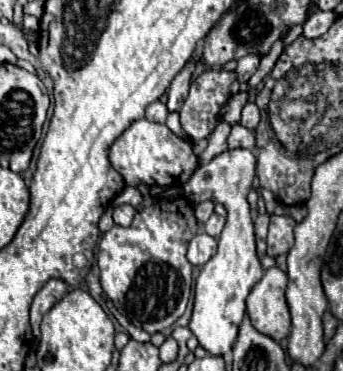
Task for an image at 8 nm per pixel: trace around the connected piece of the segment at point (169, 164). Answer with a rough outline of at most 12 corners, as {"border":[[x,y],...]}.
{"border":[[135,120],[109,148],[129,186],[183,186],[199,160],[165,124]]}

